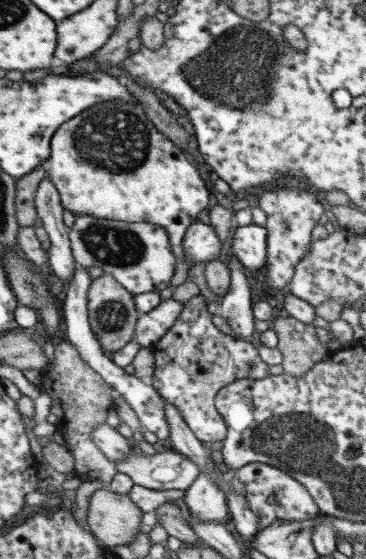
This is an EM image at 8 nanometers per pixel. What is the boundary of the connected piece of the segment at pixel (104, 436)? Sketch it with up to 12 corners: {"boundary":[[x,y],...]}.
{"boundary":[[105,422],[91,441],[114,464],[130,453],[131,440]]}

